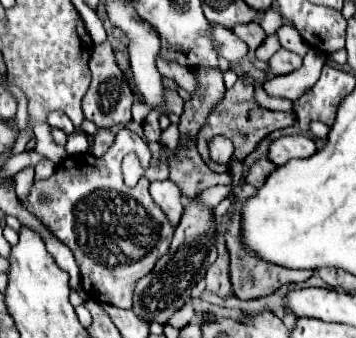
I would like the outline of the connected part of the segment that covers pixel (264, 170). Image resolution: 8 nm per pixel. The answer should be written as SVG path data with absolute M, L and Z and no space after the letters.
M261 157L261 159L255 161L255 163L249 167L249 171L243 175L243 181L249 183L249 185L253 185L253 187L259 187L273 169L275 169L275 165L273 165L267 157Z

